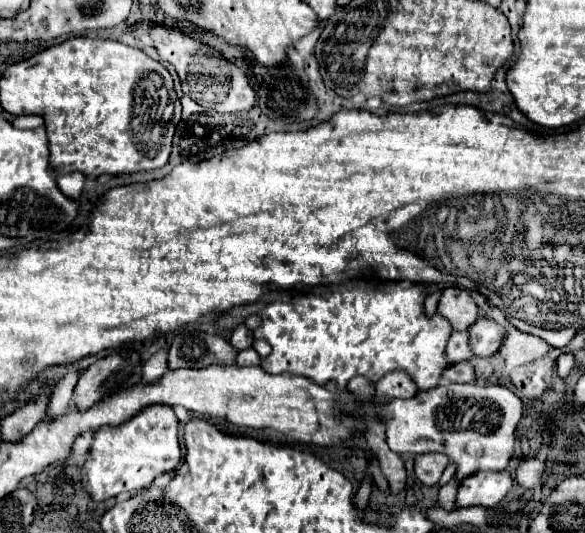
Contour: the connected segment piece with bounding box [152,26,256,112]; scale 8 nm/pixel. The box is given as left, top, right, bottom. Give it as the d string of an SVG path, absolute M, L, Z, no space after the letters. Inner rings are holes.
M156 26L152 30L152 38L156 44L158 56L176 68L184 94L194 98L200 106L206 106L214 112L246 112L254 108L256 92L248 84L246 74L238 66L222 58L222 54L218 54L210 46L204 46L182 32L168 30L162 26Z

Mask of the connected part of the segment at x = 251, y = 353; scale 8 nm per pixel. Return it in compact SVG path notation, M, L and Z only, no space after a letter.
M248 348L248 350L238 352L236 364L238 366L260 366L262 364L262 358L260 358L260 354L254 348Z

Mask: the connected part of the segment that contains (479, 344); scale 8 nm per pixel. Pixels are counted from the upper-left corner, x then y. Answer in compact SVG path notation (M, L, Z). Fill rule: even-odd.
M480 318L478 322L474 322L468 334L470 334L470 350L474 350L474 354L480 358L492 356L504 338L502 326L488 318Z

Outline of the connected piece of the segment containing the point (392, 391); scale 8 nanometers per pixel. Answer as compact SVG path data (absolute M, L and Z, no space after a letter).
M388 372L376 382L376 398L410 398L416 394L416 386L406 372Z

